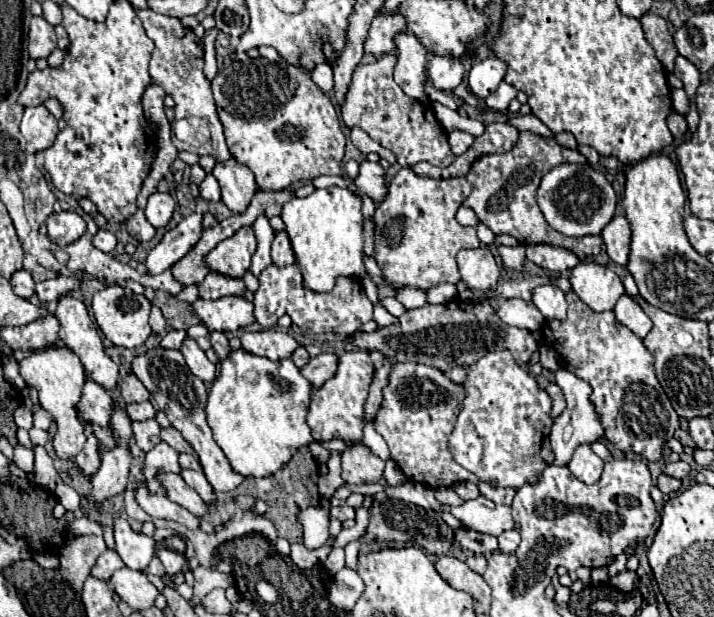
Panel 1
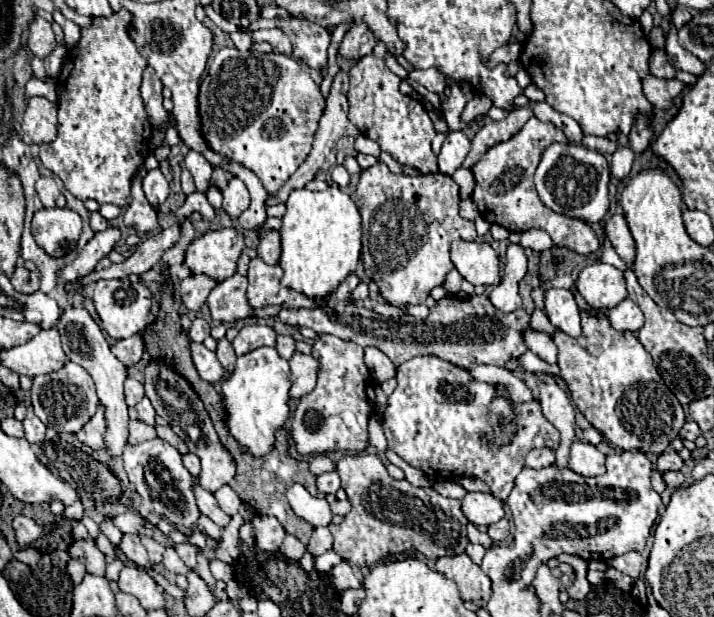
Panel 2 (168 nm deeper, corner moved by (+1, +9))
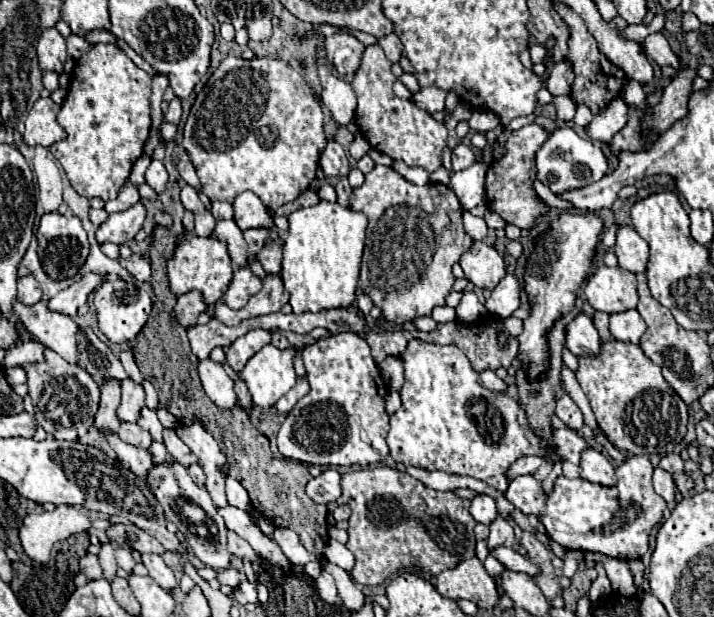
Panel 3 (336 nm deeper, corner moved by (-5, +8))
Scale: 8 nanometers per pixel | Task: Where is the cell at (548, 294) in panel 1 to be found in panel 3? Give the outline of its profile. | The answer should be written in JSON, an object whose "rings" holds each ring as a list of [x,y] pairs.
{"rings":[[[578,313],[566,325],[566,347],[576,355],[596,355],[600,351],[600,337],[592,319],[584,313]]]}

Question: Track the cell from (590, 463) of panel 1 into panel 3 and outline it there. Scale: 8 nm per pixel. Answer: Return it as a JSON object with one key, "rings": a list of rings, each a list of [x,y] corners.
{"rings":[[[588,447],[582,451],[580,457],[580,467],[582,467],[582,479],[590,483],[600,483],[600,485],[614,485],[616,475],[614,475],[614,465],[610,459],[606,459],[600,451]]]}

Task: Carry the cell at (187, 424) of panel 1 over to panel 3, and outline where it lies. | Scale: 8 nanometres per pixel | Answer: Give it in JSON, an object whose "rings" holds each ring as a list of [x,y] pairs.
{"rings":[[[194,421],[190,425],[180,423],[176,427],[178,437],[192,449],[192,453],[198,457],[198,465],[206,473],[206,489],[214,501],[216,507],[228,505],[226,493],[224,493],[224,483],[228,475],[228,465],[226,465],[226,455],[218,443],[218,439],[206,429],[202,421]]]}

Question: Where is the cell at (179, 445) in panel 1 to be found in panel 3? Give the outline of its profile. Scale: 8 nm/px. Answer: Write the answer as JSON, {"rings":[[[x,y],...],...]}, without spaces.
{"rings":[[[164,429],[164,445],[170,451],[170,455],[174,455],[174,459],[178,459],[182,465],[192,465],[196,463],[196,455],[190,451],[190,447],[176,435],[174,429]]]}

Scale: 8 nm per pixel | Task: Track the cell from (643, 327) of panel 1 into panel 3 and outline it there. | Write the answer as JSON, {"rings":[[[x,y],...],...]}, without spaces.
{"rings":[[[628,309],[622,313],[610,315],[610,333],[618,341],[638,343],[644,331],[646,331],[646,323],[636,309]]]}

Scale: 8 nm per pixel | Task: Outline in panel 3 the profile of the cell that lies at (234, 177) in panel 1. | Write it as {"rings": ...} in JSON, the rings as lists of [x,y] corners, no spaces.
{"rings":[[[252,191],[240,193],[232,205],[234,205],[234,221],[242,231],[252,227],[268,227],[268,229],[274,227],[272,217],[266,213],[264,203]]]}

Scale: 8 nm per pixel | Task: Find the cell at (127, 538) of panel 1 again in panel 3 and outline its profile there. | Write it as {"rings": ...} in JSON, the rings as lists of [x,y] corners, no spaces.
{"rings":[[[144,553],[144,555],[142,555],[142,563],[144,563],[146,569],[150,571],[150,577],[152,577],[160,587],[164,587],[166,591],[170,591],[170,589],[176,585],[174,571],[162,561],[160,555]]]}

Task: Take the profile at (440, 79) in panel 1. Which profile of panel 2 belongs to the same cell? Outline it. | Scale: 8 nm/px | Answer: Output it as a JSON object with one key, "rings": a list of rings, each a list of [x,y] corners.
{"rings":[[[428,68],[428,70],[408,70],[408,76],[422,84],[428,92],[434,94],[442,94],[444,92],[444,74],[440,74],[436,68]]]}

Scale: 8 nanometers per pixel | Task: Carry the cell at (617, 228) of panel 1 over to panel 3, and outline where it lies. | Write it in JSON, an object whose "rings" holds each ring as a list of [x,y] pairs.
{"rings":[[[620,225],[616,231],[616,257],[622,269],[632,273],[644,273],[648,263],[648,243],[638,235],[634,227]]]}

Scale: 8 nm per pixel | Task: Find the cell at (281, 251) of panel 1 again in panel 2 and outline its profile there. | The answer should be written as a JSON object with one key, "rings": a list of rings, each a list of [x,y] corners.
{"rings":[[[270,230],[266,234],[262,234],[260,244],[256,246],[258,258],[262,258],[266,264],[278,264],[280,258],[280,232],[278,230]]]}

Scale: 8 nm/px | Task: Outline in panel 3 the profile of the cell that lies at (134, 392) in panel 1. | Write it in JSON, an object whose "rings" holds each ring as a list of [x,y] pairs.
{"rings":[[[132,379],[122,381],[122,401],[118,407],[118,417],[122,421],[136,421],[142,407],[144,407],[144,389],[140,383],[134,383]]]}

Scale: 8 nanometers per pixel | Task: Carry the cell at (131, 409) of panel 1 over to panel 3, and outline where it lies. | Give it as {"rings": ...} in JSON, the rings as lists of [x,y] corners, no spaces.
{"rings":[[[144,407],[142,413],[140,413],[140,419],[138,419],[138,425],[144,427],[146,431],[150,431],[150,435],[152,435],[154,441],[162,441],[162,429],[164,429],[164,427],[162,427],[162,423],[158,421],[158,415],[156,415],[154,409]]]}

